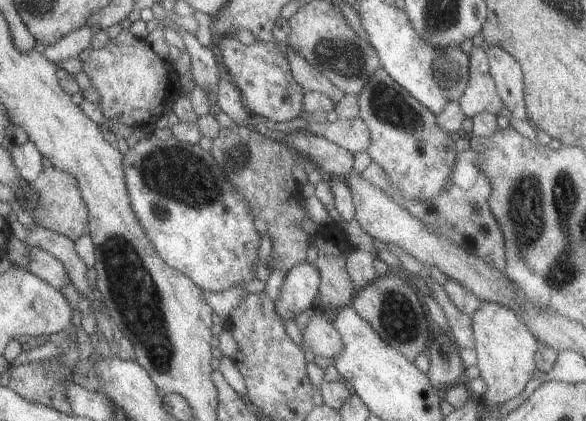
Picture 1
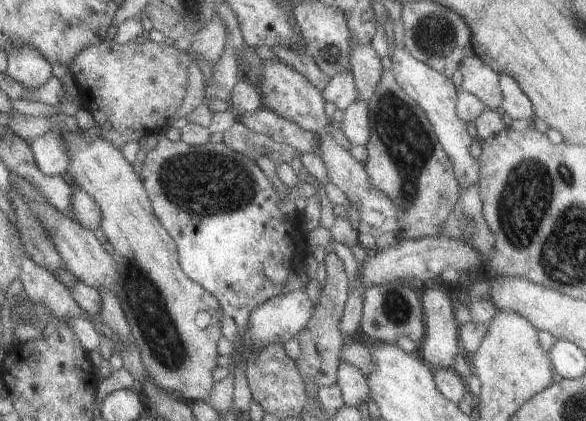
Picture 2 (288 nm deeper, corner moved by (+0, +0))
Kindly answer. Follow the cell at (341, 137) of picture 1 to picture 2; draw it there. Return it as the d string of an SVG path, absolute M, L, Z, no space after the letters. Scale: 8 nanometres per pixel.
M355 100L343 110L341 116L341 132L353 146L365 146L369 140L369 118L367 118L367 102Z

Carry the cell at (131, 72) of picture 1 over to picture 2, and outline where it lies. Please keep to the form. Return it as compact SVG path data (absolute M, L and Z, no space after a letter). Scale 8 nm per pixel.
M103 40L77 52L69 62L69 74L79 88L87 88L89 94L95 96L97 104L87 104L87 110L95 124L105 126L103 134L111 132L105 140L121 150L129 140L139 142L141 136L151 136L169 128L169 122L175 118L175 110L185 98L189 64L191 58L187 52L175 50L173 46L151 40L143 40L139 44L135 40L127 44Z

